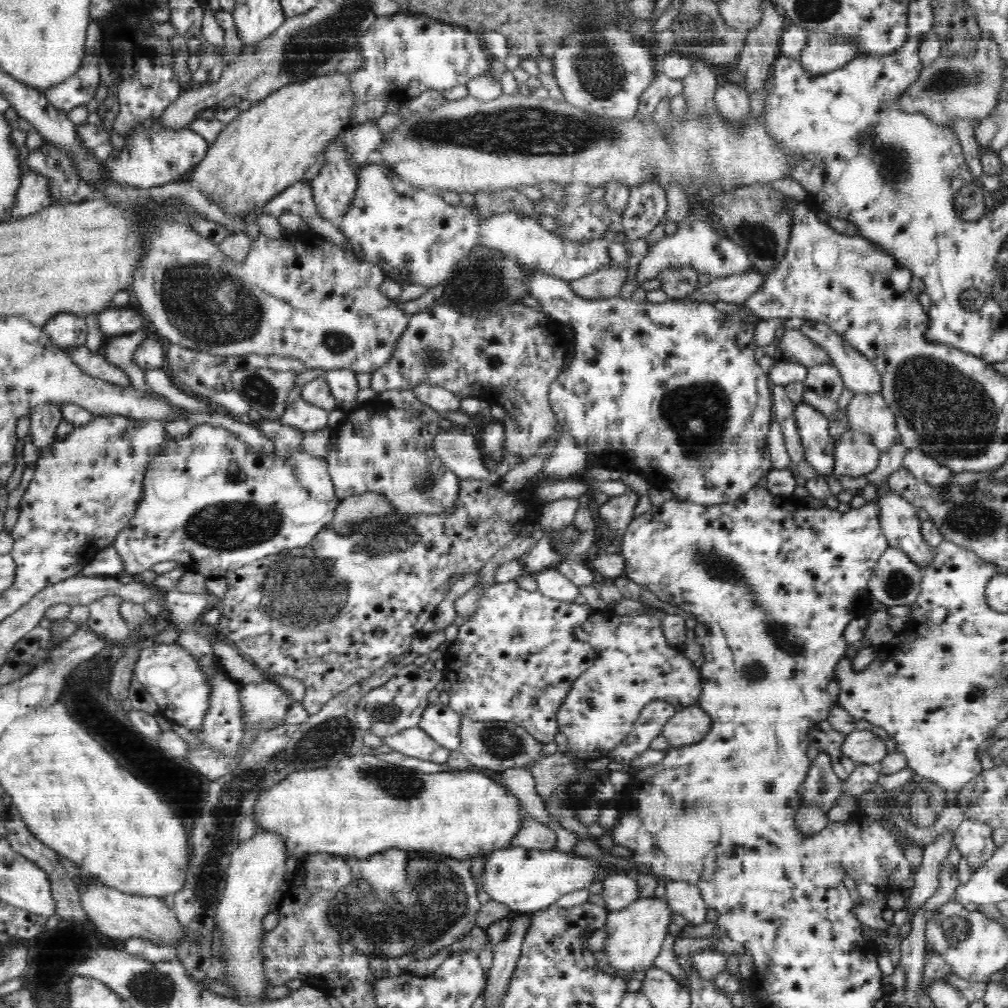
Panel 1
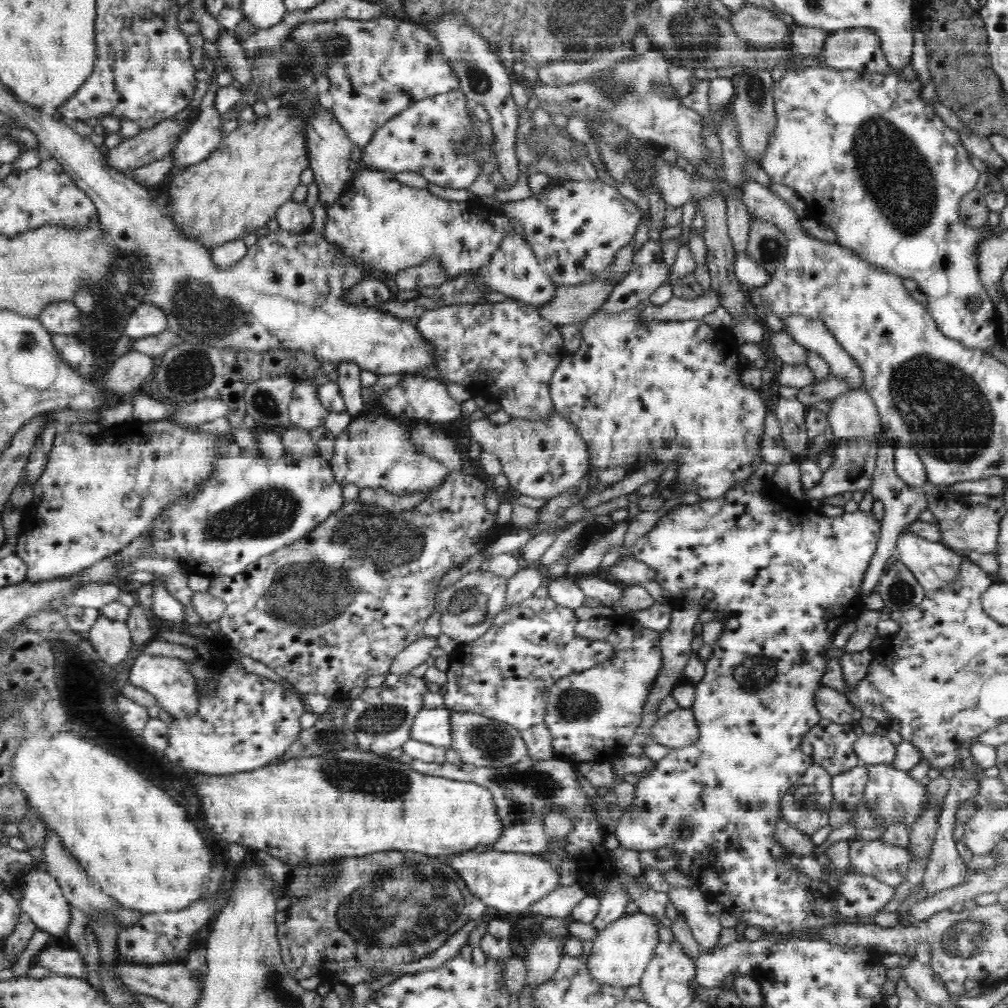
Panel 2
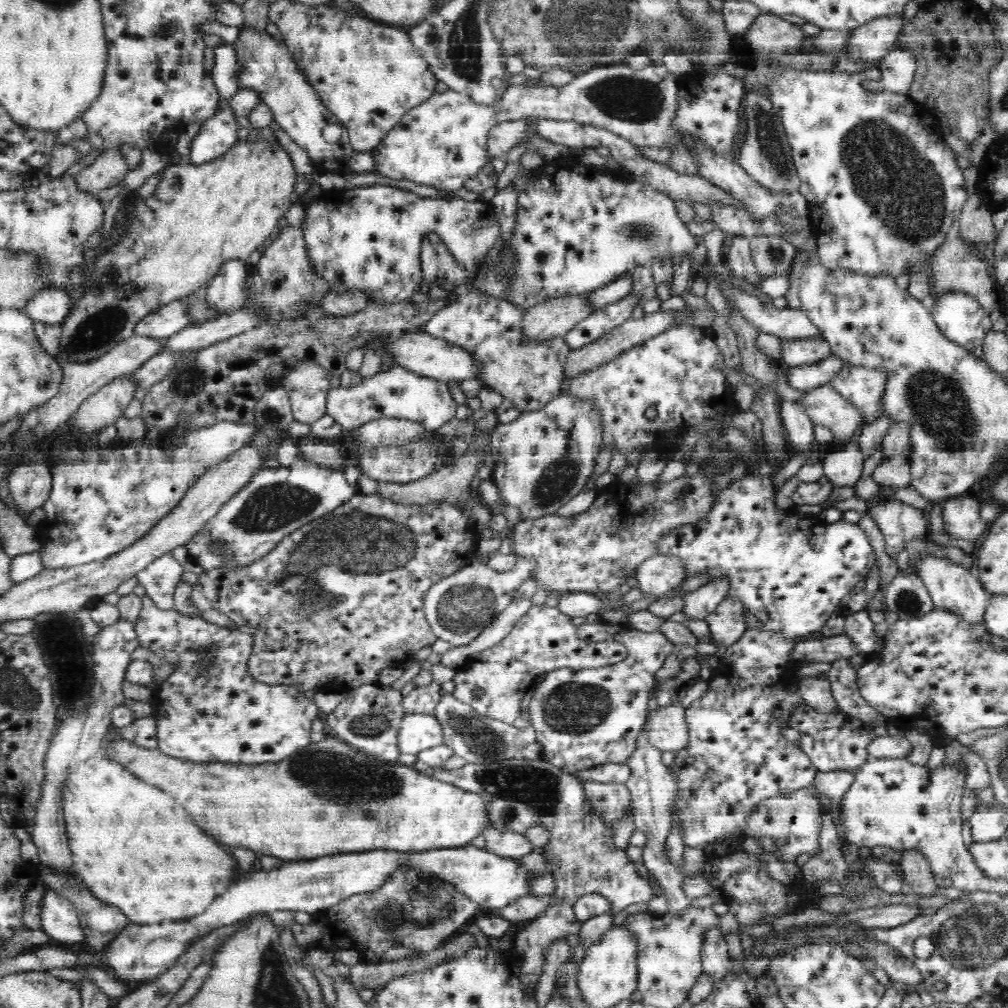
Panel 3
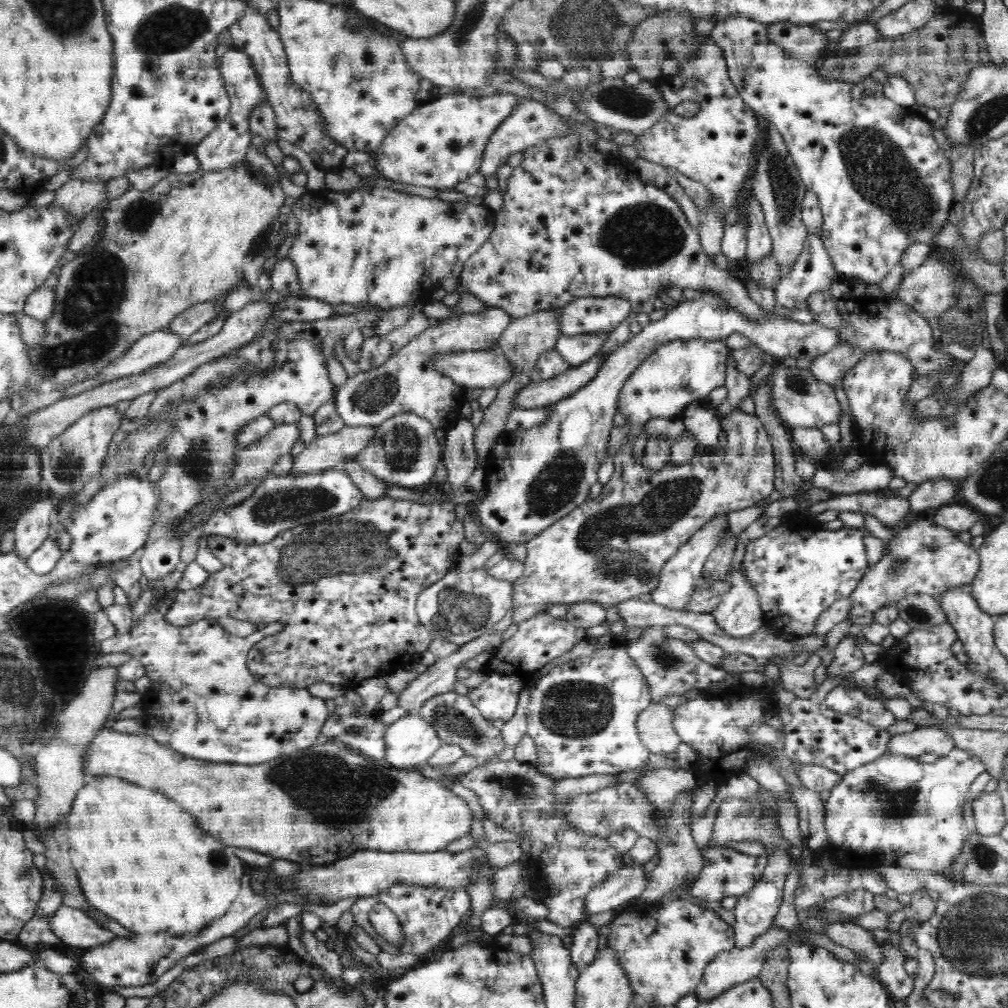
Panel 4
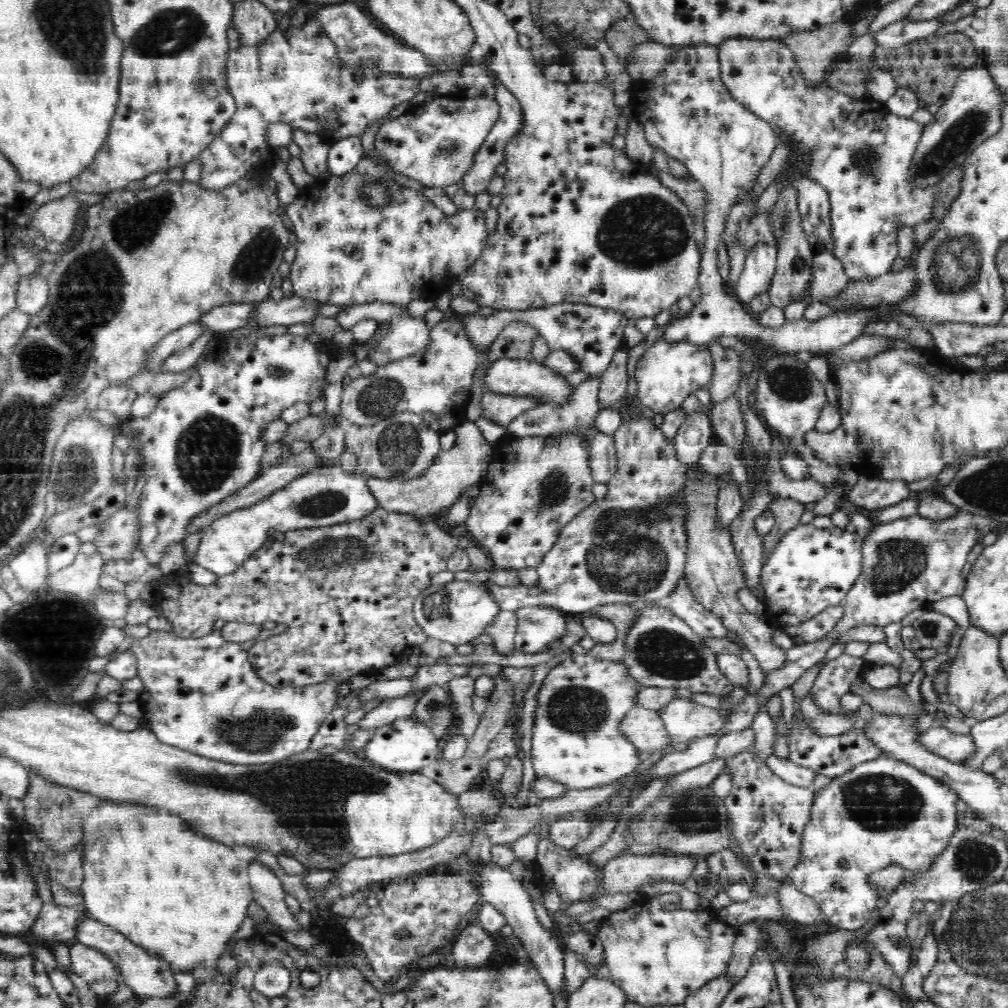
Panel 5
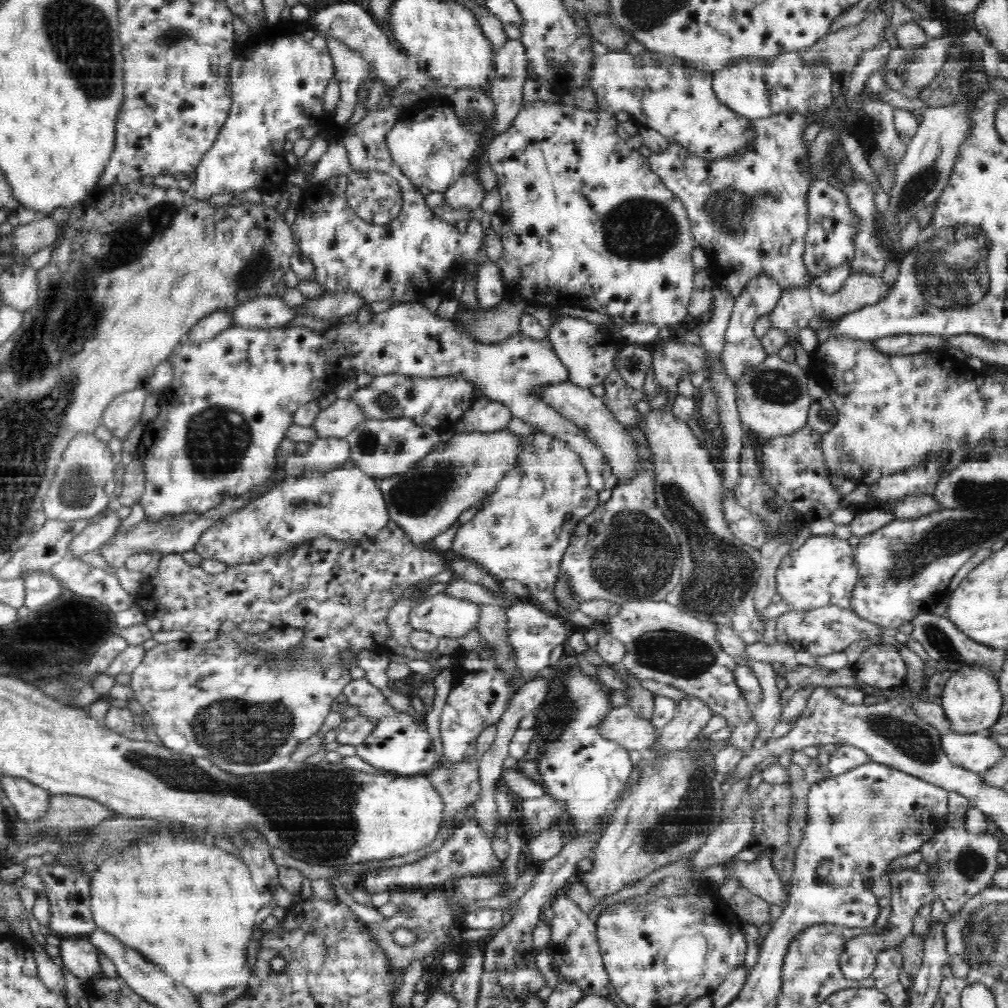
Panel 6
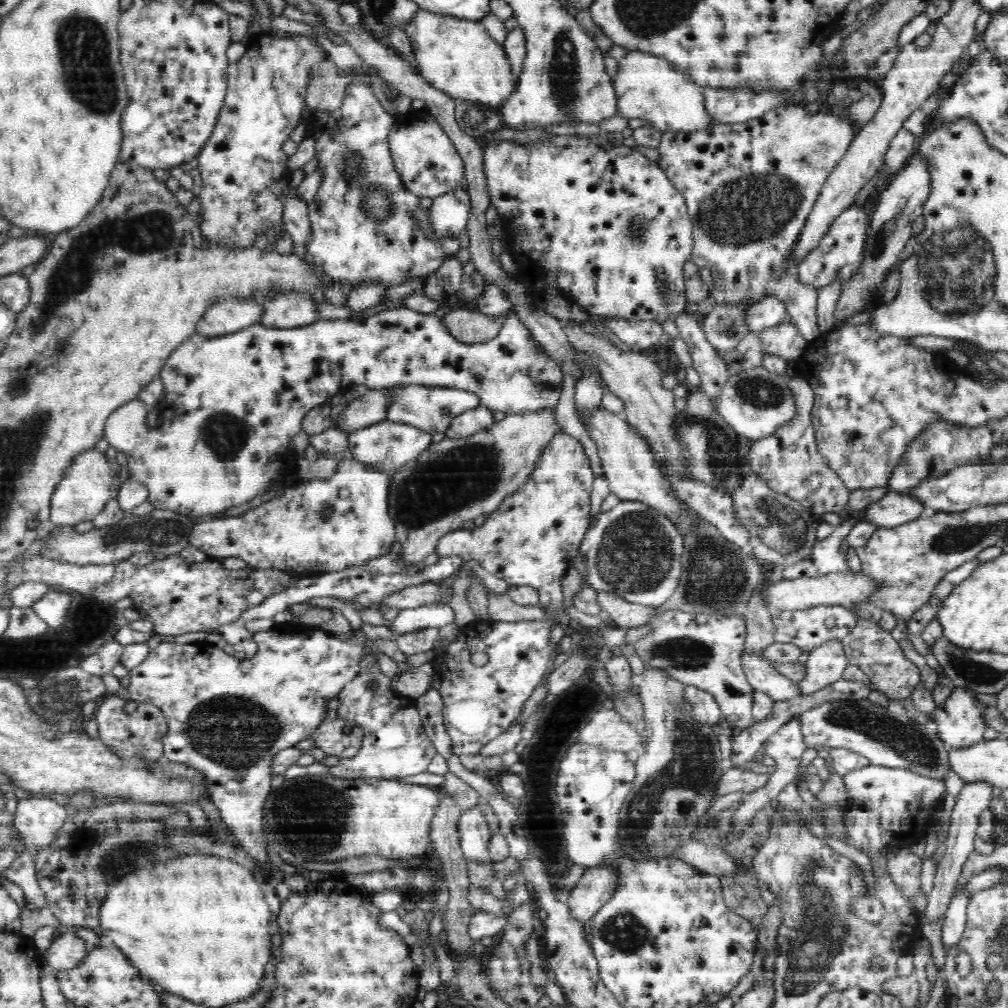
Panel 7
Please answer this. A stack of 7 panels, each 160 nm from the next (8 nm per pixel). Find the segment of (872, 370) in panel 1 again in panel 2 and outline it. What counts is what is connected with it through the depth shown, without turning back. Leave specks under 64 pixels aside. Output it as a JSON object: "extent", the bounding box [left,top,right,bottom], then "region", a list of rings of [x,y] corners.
{"extent":[783,315,864,388],"region":[[[797,315],[783,321],[784,332],[808,352],[820,355],[830,366],[831,374],[841,377],[841,380],[848,380],[853,388],[864,384],[864,375],[859,371],[854,358],[844,350],[820,320]]]}

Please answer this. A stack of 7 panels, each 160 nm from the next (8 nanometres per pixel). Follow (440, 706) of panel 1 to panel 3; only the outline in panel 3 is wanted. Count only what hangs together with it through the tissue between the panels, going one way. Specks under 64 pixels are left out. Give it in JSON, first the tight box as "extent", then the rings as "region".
{"extent":[398,714,444,755],"region":[[[409,714],[402,718],[398,732],[400,754],[417,755],[444,744],[444,731],[434,714]]]}

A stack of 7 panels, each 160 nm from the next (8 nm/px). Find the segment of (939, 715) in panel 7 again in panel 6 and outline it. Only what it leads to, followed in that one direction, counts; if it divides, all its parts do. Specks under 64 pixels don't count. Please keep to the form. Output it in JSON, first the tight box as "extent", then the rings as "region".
{"extent":[941,663,1003,734],"region":[[[978,663],[954,671],[944,685],[941,705],[952,731],[958,734],[985,733],[1001,717],[1003,698],[997,676]]]}

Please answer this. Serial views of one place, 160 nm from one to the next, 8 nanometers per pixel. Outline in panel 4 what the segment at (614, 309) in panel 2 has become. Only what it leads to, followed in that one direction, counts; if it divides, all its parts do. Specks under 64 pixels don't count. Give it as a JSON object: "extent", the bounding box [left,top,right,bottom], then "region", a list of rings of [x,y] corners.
{"extent":[555,332,611,368],"region":[[[611,332],[604,334],[580,334],[580,336],[560,336],[555,348],[572,368],[586,364],[596,356],[606,344]]]}

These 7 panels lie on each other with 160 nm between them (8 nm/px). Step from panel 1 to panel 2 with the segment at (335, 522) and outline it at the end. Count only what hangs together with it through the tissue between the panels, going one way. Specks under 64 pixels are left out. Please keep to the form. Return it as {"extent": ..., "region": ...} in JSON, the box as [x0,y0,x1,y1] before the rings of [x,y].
{"extent":[355,488,430,512],"region":[[[362,488],[355,501],[365,502],[381,507],[390,512],[400,512],[417,507],[423,500],[426,500],[430,492],[414,492],[410,494],[397,494],[388,492],[385,488]]]}

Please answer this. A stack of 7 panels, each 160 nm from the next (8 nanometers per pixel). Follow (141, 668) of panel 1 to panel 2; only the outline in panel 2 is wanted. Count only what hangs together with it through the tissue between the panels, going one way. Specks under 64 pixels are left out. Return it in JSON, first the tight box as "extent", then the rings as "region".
{"extent":[128,652,198,718],"region":[[[140,652],[128,672],[128,682],[153,694],[157,705],[173,718],[194,716],[198,709],[198,695],[194,694],[196,679],[190,673],[189,663],[178,658],[156,656]]]}

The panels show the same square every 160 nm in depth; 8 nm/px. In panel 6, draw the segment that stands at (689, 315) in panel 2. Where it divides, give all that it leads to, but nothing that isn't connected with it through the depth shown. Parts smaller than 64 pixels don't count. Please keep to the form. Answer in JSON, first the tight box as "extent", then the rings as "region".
{"extent":[454,399,512,433],"region":[[[476,399],[475,403],[462,415],[462,420],[454,428],[455,433],[493,432],[507,428],[512,420],[512,411],[504,403],[490,399]]]}

